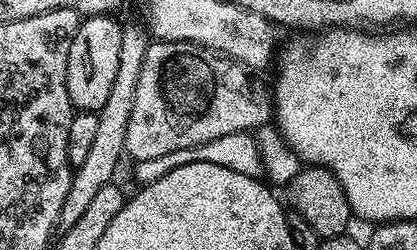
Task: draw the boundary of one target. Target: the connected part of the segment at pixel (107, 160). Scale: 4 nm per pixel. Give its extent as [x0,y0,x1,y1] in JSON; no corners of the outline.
[59,24,151,230]

